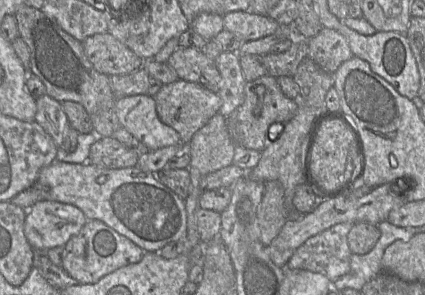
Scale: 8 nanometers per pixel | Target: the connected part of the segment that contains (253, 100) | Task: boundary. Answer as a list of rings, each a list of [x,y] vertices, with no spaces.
[[[267,74],[245,83],[244,102],[227,116],[227,127],[236,146],[262,151],[270,142],[268,129],[275,122],[286,123],[297,112],[300,100],[292,100],[281,91],[277,78]]]

